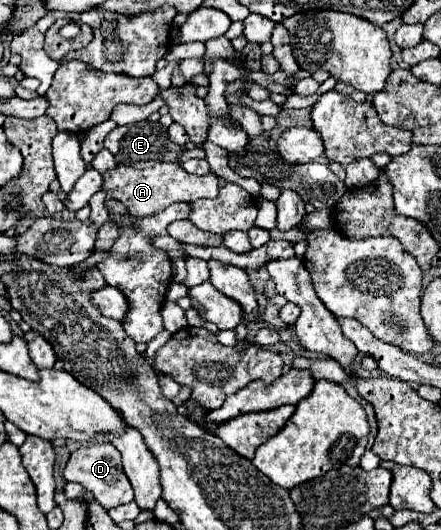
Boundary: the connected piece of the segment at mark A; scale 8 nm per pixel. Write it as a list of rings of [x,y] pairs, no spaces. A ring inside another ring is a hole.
[[[159,163],[151,169],[133,169],[125,165],[117,165],[115,169],[103,173],[103,191],[107,193],[107,199],[115,199],[127,207],[127,213],[141,219],[147,215],[153,215],[173,203],[193,203],[197,199],[213,199],[217,197],[219,185],[217,185],[217,175],[189,175],[181,165],[173,163]]]

